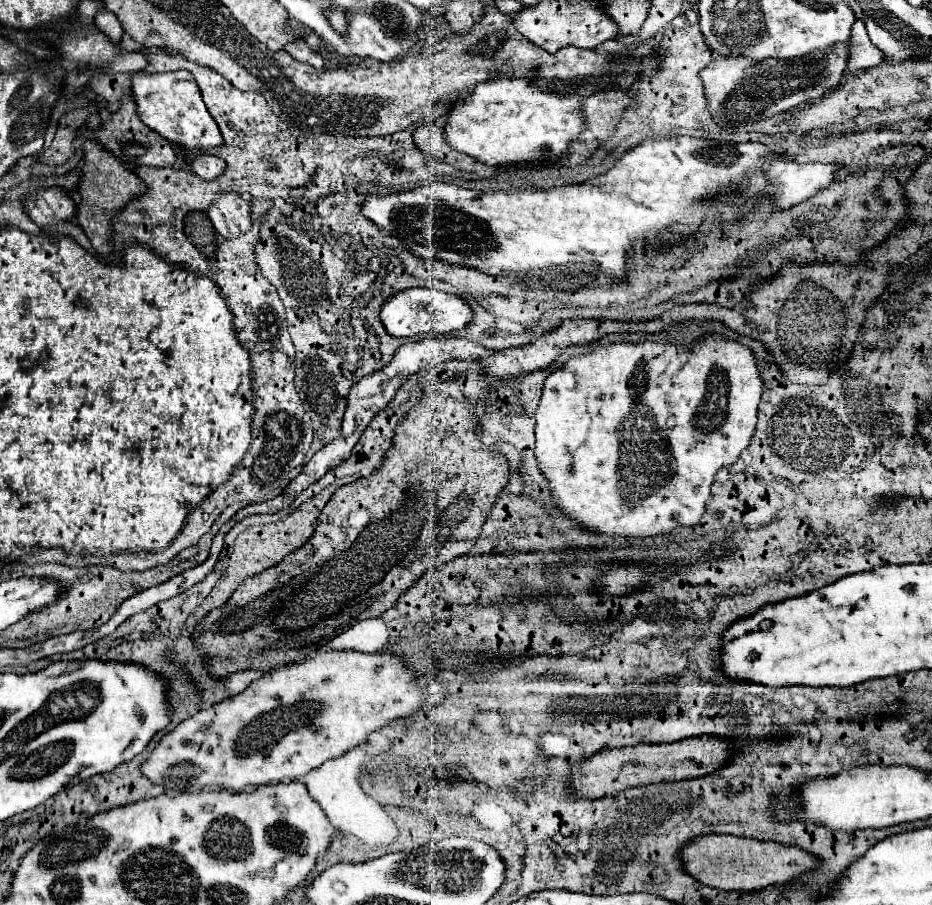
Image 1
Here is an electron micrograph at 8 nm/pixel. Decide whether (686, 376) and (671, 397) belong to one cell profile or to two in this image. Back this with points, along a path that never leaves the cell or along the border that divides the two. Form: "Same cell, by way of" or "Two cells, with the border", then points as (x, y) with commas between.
Same cell, by way of (684, 390)

